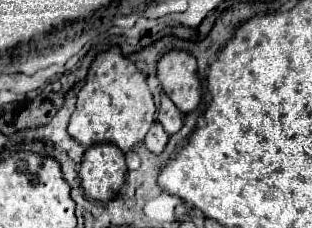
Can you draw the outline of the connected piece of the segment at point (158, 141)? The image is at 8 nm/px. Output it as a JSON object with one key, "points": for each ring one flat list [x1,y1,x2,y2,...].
{"points":[[155,122,155,124,151,126,151,130,147,132,143,144,145,144,151,152,159,154,159,152,163,152,167,140,169,140,169,134,163,130,163,126,159,126,159,122]]}

